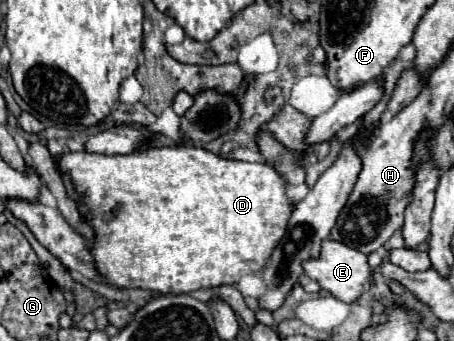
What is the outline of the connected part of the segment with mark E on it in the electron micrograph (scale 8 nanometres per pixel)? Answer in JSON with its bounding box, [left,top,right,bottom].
[303,238,373,304]

